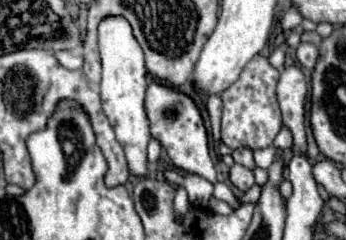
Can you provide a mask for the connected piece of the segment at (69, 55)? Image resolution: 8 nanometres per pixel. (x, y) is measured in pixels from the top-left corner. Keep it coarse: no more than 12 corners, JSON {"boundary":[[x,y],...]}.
{"boundary":[[56,51],[54,57],[66,69],[80,69],[82,57],[74,51]]}

